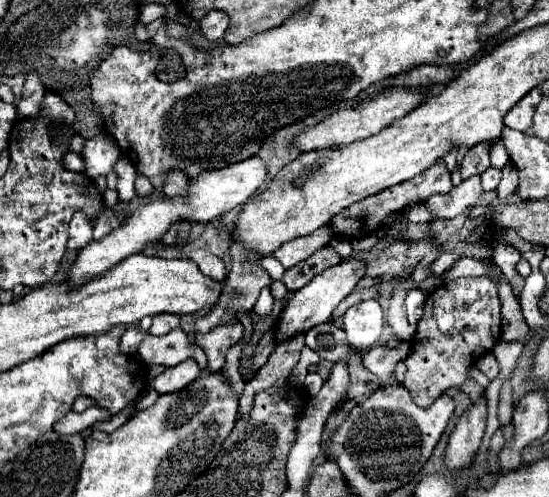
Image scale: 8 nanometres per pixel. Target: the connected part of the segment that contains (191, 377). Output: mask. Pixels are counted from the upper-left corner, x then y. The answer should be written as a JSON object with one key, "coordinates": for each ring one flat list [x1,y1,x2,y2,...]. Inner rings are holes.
{"coordinates":[[187,359,171,369,167,369,165,373,161,373,151,387,159,393,159,395,167,395,167,393,177,393,183,387,187,387,189,383,193,383,197,377,201,375,201,369,197,365,195,359]]}

